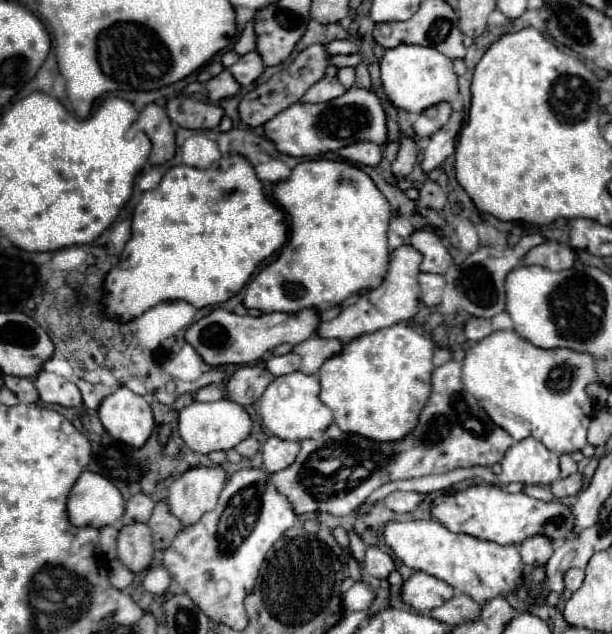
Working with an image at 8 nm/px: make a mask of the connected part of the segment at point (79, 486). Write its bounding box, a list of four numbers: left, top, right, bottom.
[67,470,125,528]

